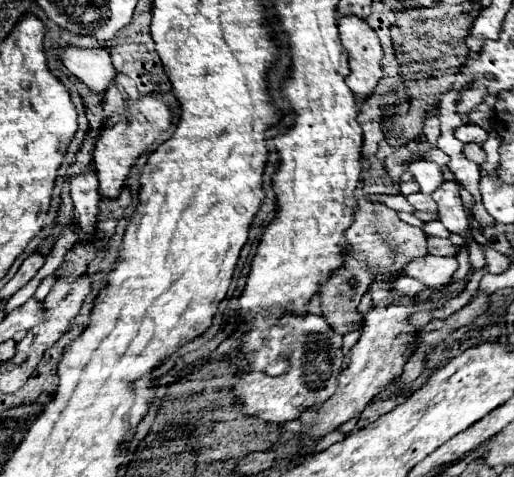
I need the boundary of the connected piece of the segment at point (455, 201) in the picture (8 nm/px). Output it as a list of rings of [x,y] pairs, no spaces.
[[[443,182],[431,198],[437,202],[437,214],[449,232],[467,236],[467,216],[458,191],[458,182]]]

